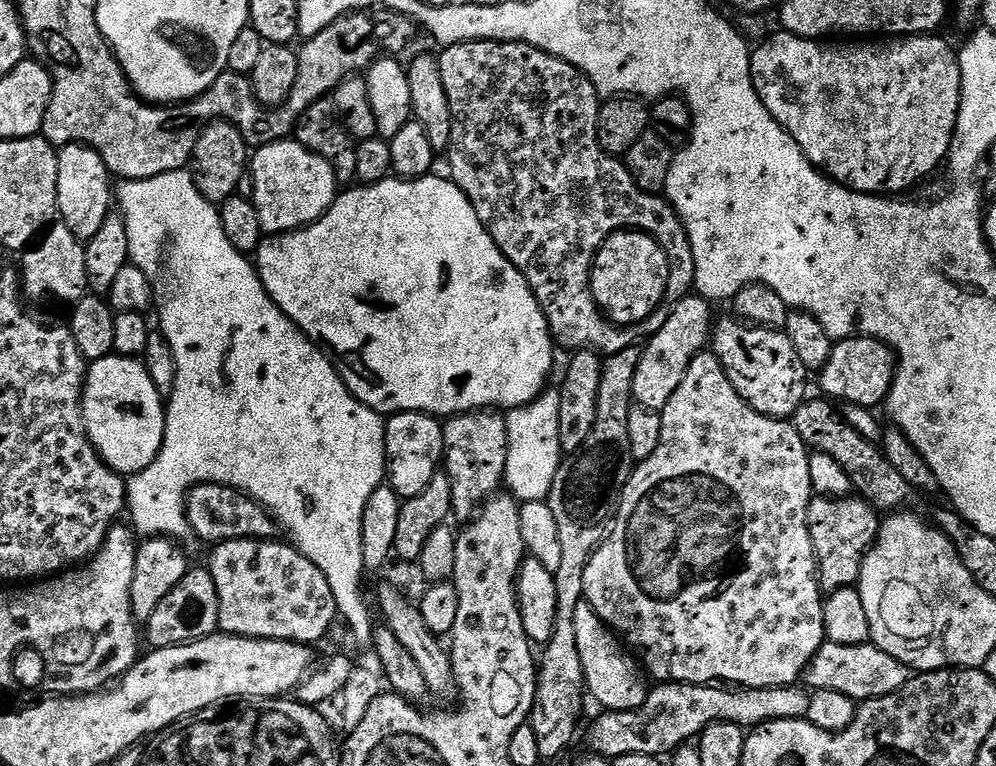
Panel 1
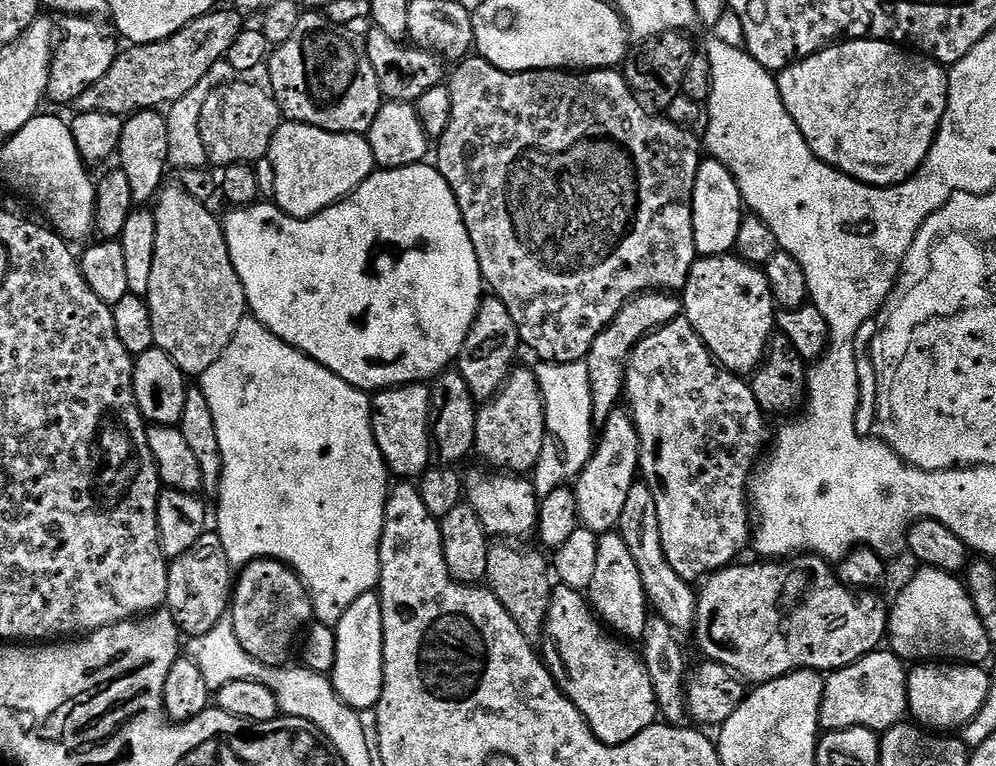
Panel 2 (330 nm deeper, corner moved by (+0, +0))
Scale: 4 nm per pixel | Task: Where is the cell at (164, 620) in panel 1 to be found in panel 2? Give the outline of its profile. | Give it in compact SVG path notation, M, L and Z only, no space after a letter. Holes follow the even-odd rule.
M215 530L204 532L202 538L198 538L198 542L194 542L194 546L190 546L190 550L186 550L186 554L175 557L169 563L166 608L172 613L174 622L185 637L199 638L210 630L214 630L214 626L218 626L218 622L229 615L233 591L234 565L230 562L230 558L226 558L226 549L222 547L222 538Z

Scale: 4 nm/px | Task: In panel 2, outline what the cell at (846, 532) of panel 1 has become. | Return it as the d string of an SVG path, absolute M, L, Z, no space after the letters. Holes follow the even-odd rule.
M801 554L787 562L740 563L711 573L699 585L694 615L697 646L711 663L726 666L741 681L757 686L804 669L821 674L836 672L877 651L885 643L889 605L884 605L875 591L855 592L848 588L824 557Z

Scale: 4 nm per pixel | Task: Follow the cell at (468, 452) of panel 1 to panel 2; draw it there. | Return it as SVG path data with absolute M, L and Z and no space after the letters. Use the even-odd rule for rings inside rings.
M491 294L485 295L480 301L476 321L462 346L458 361L458 370L462 378L466 378L466 386L470 386L470 394L475 400L487 402L499 394L517 363L516 355L519 352L522 352L522 345L518 326L514 326L514 318L510 310L506 310L506 302Z

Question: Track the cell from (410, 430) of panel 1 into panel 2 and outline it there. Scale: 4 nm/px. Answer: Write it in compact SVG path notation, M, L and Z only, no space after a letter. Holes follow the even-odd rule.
M427 383L405 384L398 388L386 388L371 397L372 429L378 442L378 450L389 473L404 482L416 482L428 471L432 459L432 390Z

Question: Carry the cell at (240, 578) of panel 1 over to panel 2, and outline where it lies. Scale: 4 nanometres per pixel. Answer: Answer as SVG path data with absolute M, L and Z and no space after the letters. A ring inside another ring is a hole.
M255 560L243 565L235 577L230 619L238 642L250 658L282 668L289 663L300 631L302 636L313 623L312 594L298 573L281 560Z

